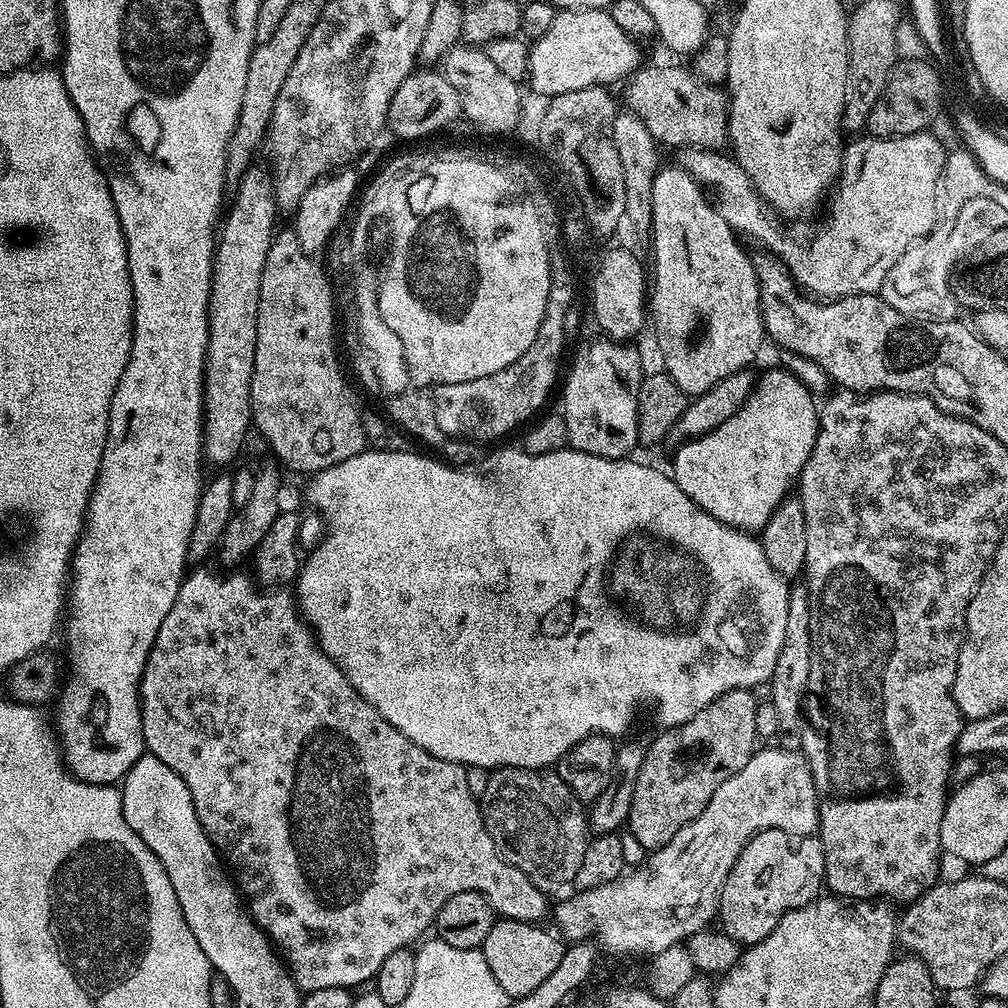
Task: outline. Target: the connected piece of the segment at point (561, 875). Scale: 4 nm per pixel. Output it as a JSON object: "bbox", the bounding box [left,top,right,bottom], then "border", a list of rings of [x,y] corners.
{"bbox":[481,769,590,894],"border":[[[495,769],[489,778],[486,794],[481,799],[481,812],[484,826],[494,838],[495,846],[504,859],[516,869],[522,870],[538,889],[545,894],[553,894],[552,892],[568,884],[570,886],[575,881],[588,845],[590,828],[583,803],[553,769]]]}

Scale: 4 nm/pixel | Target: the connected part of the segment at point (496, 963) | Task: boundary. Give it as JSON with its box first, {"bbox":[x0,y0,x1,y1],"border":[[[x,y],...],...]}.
{"bbox":[482,918,566,997],"border":[[[500,918],[490,930],[490,934],[486,934],[482,949],[486,966],[490,966],[490,974],[498,978],[498,986],[506,990],[508,997],[534,994],[538,985],[550,978],[550,973],[558,967],[558,962],[562,962],[566,944],[555,931],[552,932],[547,932],[540,924]]]}

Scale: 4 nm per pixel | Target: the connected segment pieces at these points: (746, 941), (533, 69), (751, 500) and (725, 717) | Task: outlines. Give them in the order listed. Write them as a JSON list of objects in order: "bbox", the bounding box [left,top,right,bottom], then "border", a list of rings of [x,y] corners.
[{"bbox":[719,828,824,946],"border":[[[777,828],[760,832],[742,850],[726,878],[720,895],[719,927],[741,946],[757,944],[786,913],[815,900],[824,887],[824,851],[819,835],[795,836]]]},{"bbox":[526,8,641,98],"border":[[[602,8],[560,10],[550,30],[531,45],[526,84],[543,98],[570,94],[570,90],[586,90],[586,86],[595,84],[612,86],[615,80],[623,81],[641,67],[640,48],[641,45],[614,22],[611,11]]]},{"bbox":[670,366,820,534],"border":[[[773,366],[764,378],[755,383],[750,398],[731,418],[722,422],[705,436],[695,436],[679,445],[676,457],[672,460],[670,475],[676,485],[701,508],[718,522],[731,528],[738,528],[749,534],[759,533],[766,526],[770,514],[791,492],[797,483],[801,470],[814,450],[816,435],[820,429],[818,404],[813,393],[794,374],[785,368]]]},{"bbox":[626,688,758,849],"border":[[[746,688],[730,690],[677,728],[663,729],[661,736],[647,745],[626,825],[627,831],[642,842],[644,849],[666,846],[682,826],[694,822],[694,818],[710,806],[714,790],[750,762],[758,748],[754,726],[758,700],[752,696],[755,695]]]}]

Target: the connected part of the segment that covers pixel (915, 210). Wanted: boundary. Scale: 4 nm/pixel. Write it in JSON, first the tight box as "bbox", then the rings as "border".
{"bbox":[678,130,946,302],"border":[[[925,130],[909,136],[867,138],[868,140],[856,140],[853,144],[851,141],[844,149],[840,179],[831,197],[832,205],[831,200],[827,205],[828,228],[818,229],[809,244],[800,244],[798,237],[791,236],[784,229],[785,221],[759,196],[746,170],[742,170],[742,166],[731,155],[711,148],[686,148],[679,153],[678,163],[711,193],[722,218],[726,218],[733,232],[745,241],[753,240],[754,243],[761,244],[764,247],[761,249],[775,256],[807,295],[827,302],[841,300],[843,296],[879,293],[886,282],[886,274],[890,274],[898,258],[902,258],[908,248],[920,243],[936,227],[936,192],[938,196],[944,174],[946,148],[936,144],[932,134]]]}

